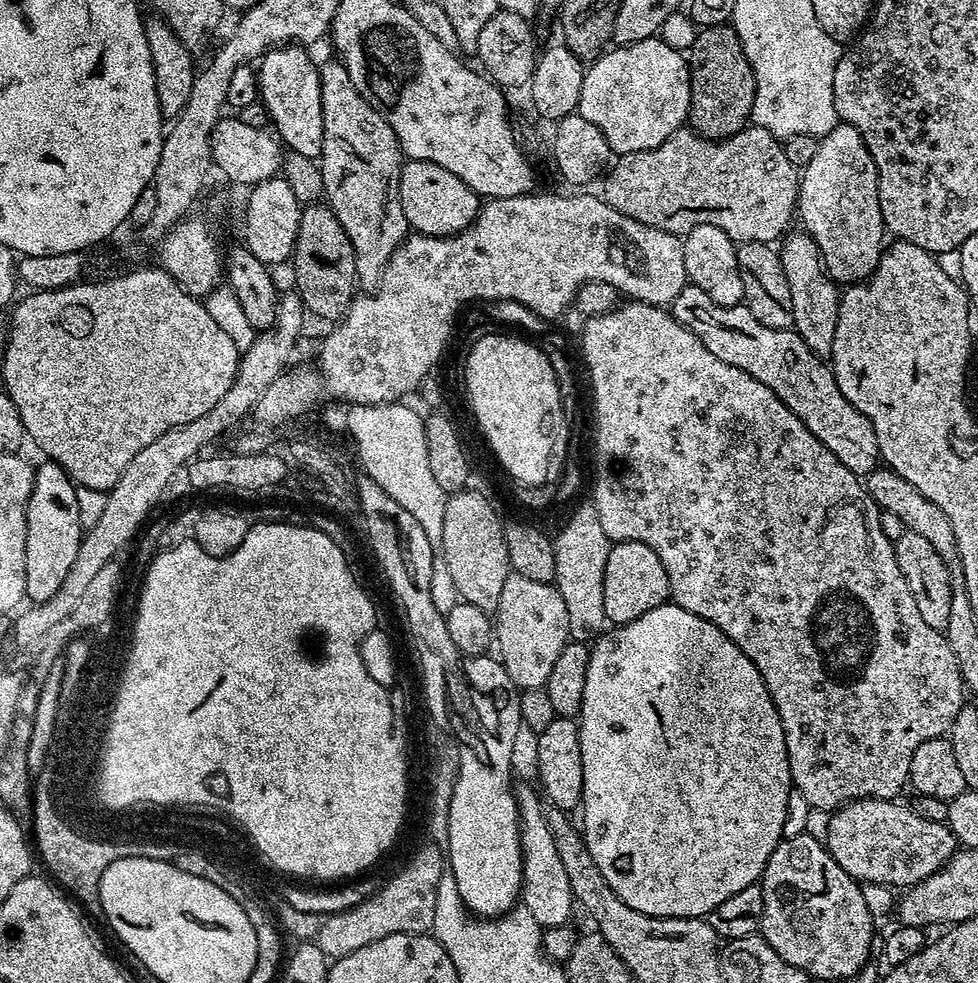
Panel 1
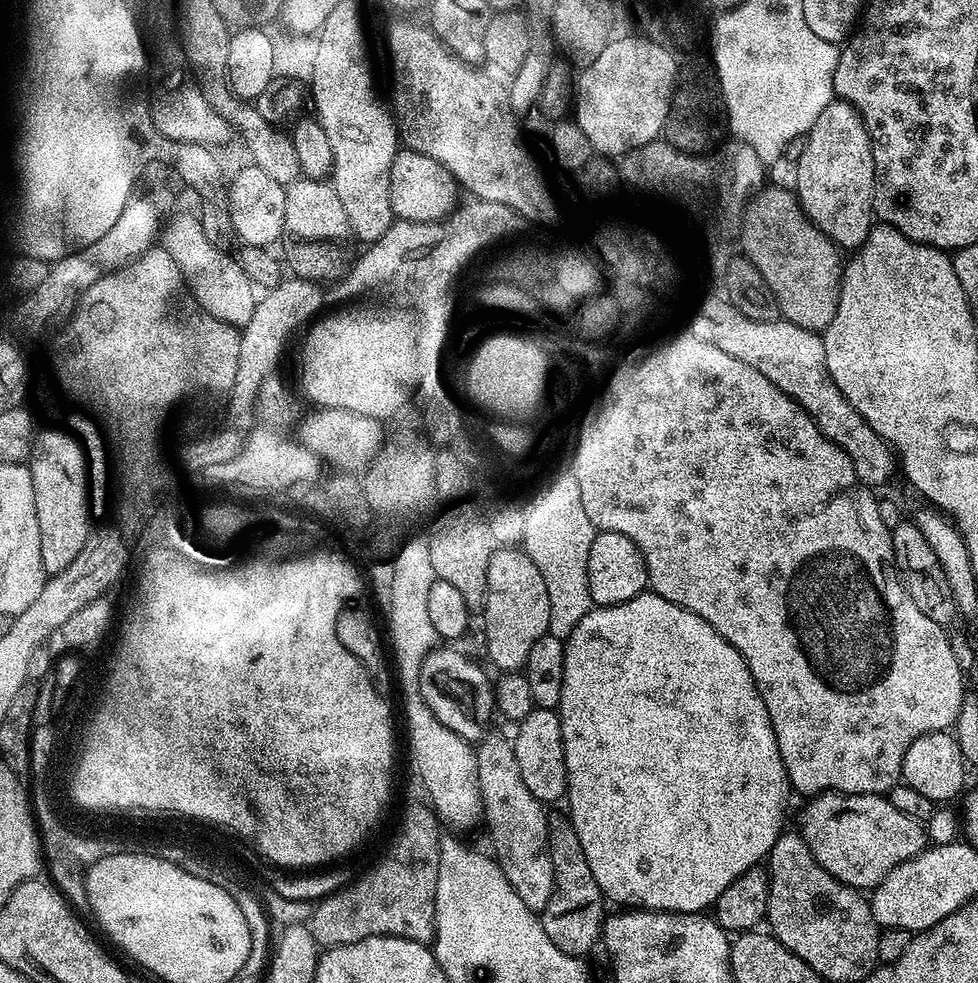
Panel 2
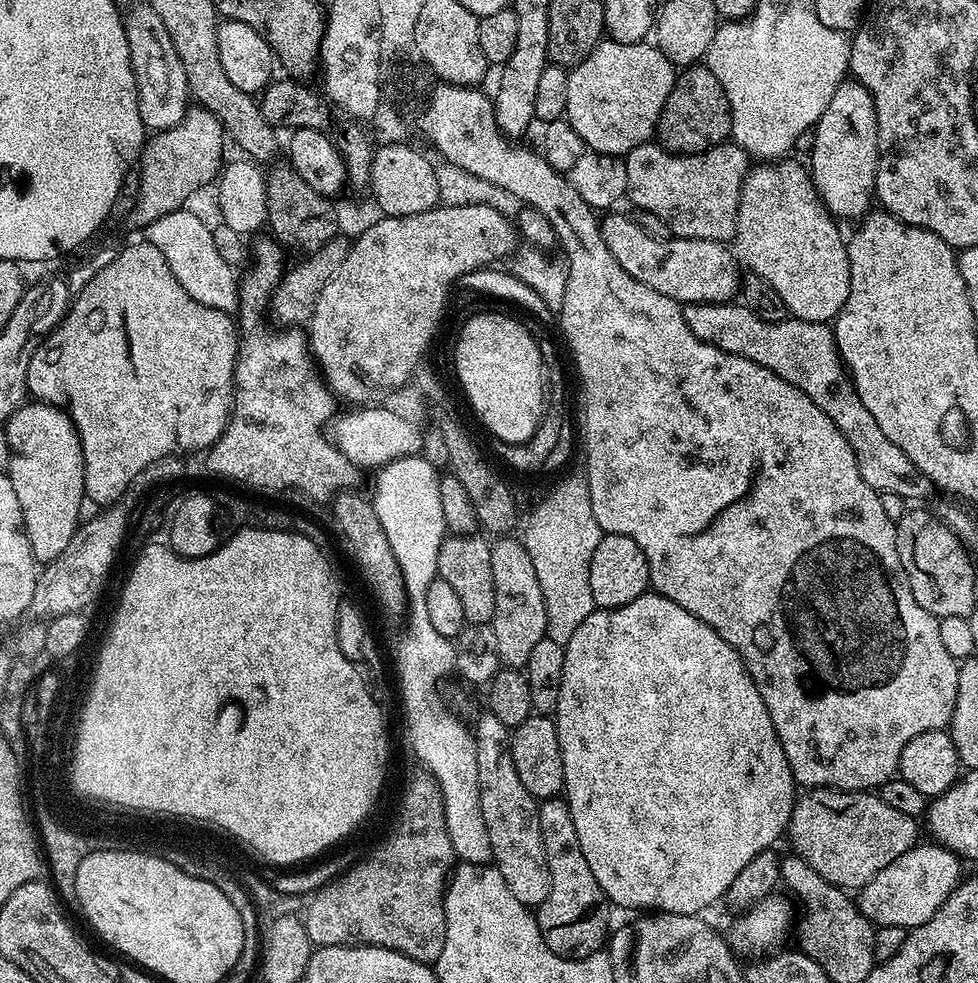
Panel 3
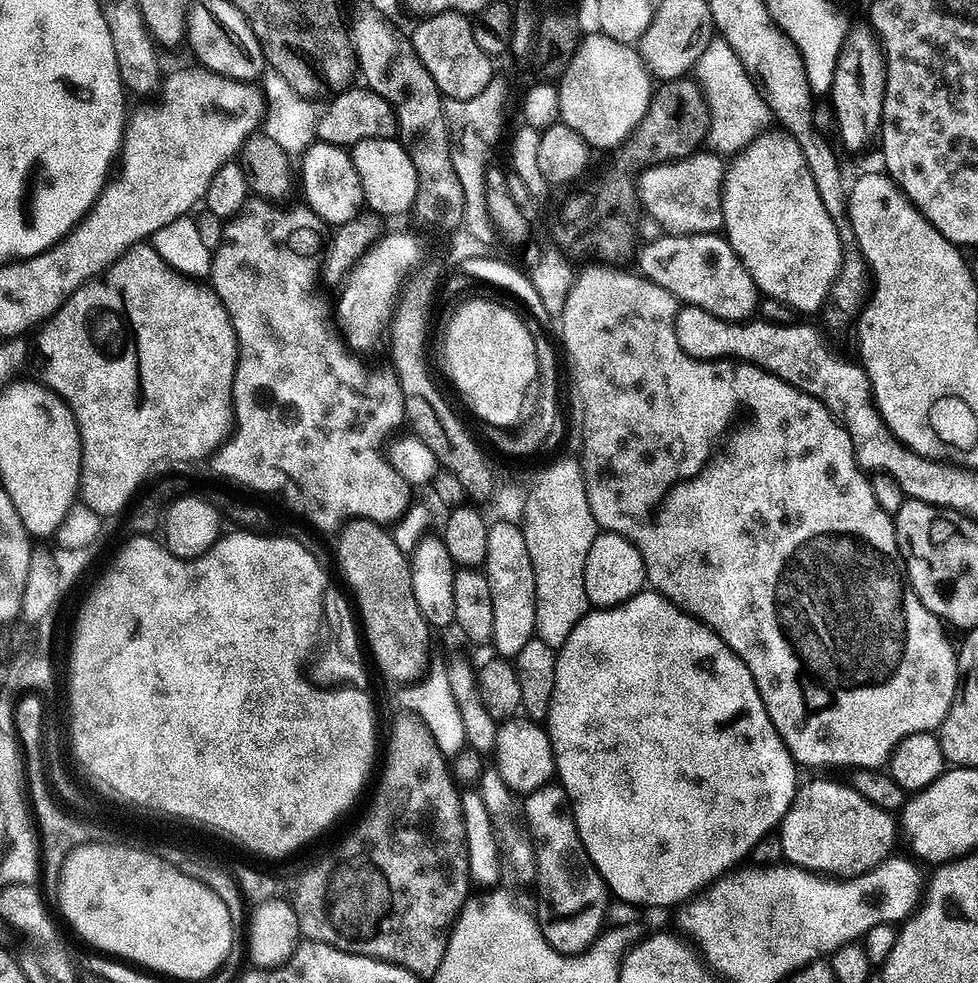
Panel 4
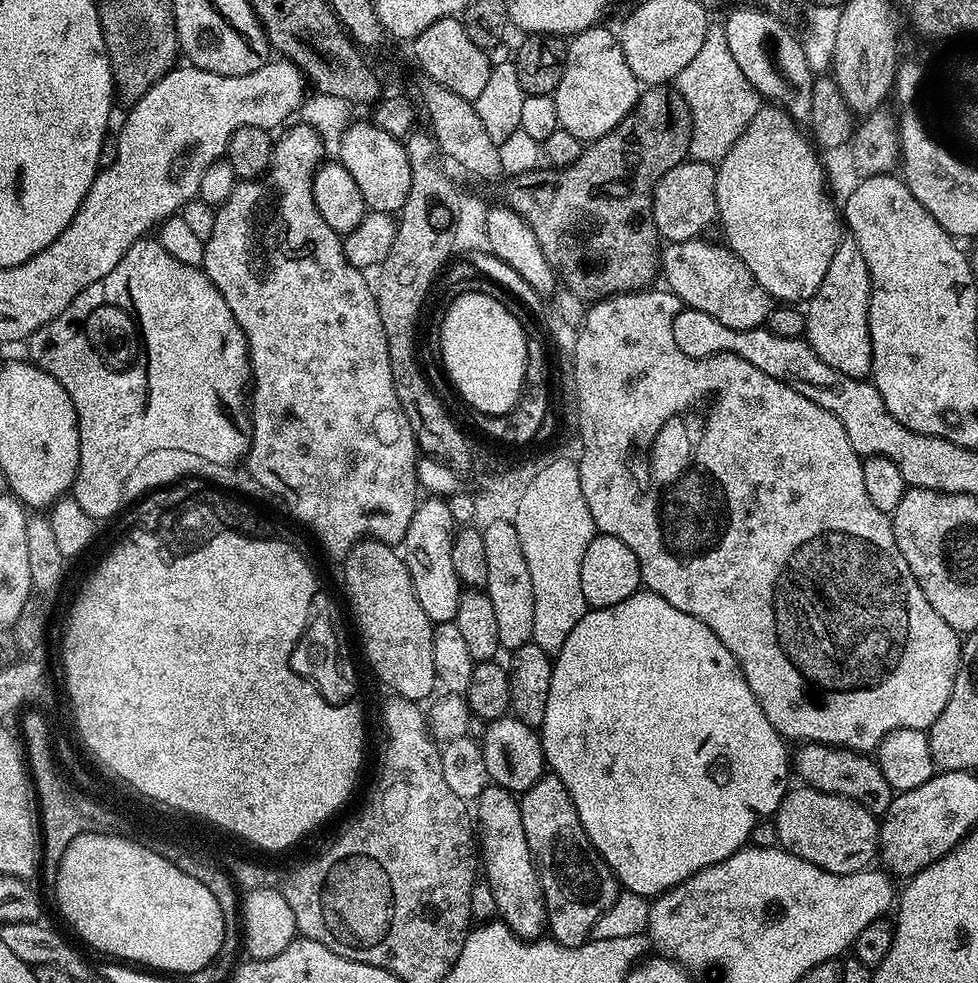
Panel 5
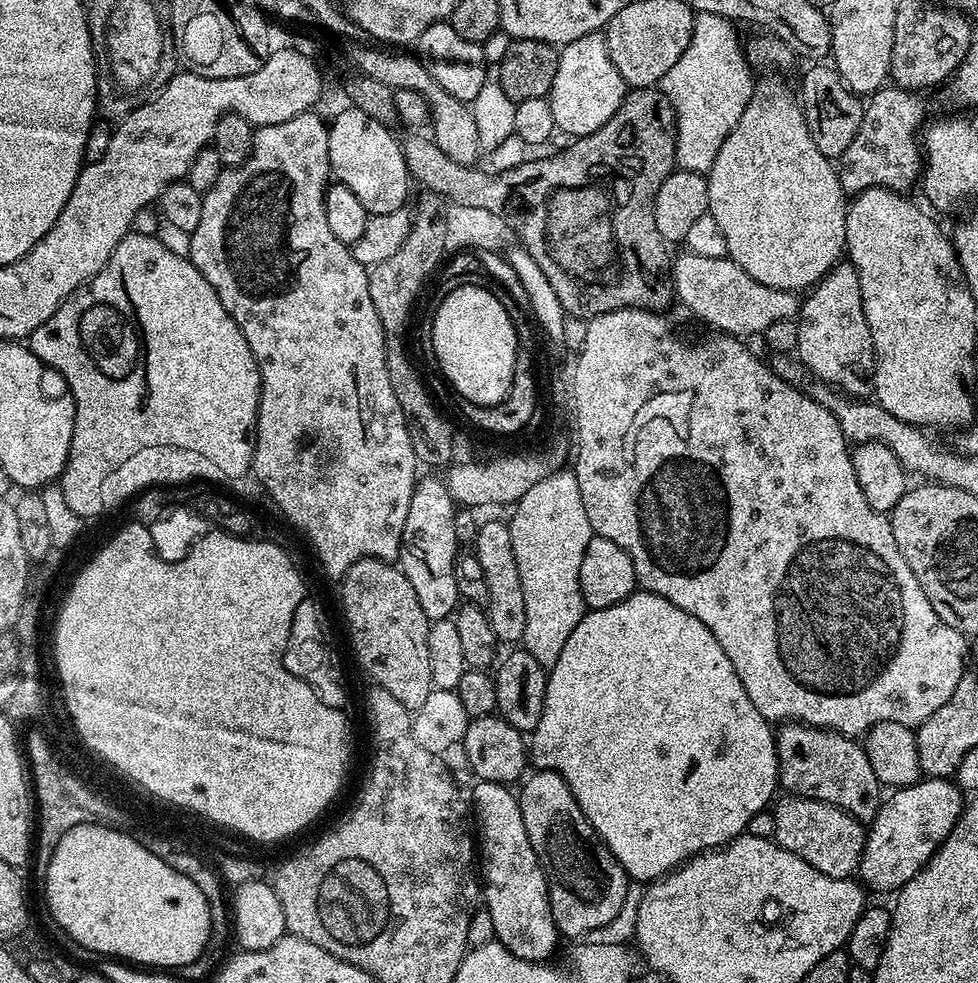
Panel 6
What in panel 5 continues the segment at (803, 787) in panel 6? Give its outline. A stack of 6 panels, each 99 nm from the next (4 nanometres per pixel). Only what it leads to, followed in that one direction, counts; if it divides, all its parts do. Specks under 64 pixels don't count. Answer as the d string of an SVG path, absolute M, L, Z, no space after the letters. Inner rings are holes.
M805 743L797 747L794 752L794 772L801 776L803 783L809 788L816 788L819 792L826 794L838 794L858 802L866 810L870 810L872 815L880 818L883 817L884 811L890 806L894 795L890 782L886 782L886 774L882 774L879 763L871 755L863 752L852 752L849 748L833 748L825 744Z

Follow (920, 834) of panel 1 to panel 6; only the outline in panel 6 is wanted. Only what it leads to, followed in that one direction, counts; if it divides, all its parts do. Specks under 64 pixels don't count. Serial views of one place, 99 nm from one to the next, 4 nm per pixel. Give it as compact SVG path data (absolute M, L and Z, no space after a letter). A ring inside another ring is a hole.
M791 794L783 798L785 800L774 808L775 843L790 850L790 854L798 854L802 862L814 866L814 870L830 878L849 879L860 867L864 853L865 825L830 802L818 802Z

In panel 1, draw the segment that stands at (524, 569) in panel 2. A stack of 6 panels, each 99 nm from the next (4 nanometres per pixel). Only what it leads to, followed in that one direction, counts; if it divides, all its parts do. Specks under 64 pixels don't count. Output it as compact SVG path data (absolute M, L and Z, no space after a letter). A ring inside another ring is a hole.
M509 574L494 613L494 648L500 651L498 659L517 689L545 687L558 654L569 642L566 602L562 602L555 583L543 584Z

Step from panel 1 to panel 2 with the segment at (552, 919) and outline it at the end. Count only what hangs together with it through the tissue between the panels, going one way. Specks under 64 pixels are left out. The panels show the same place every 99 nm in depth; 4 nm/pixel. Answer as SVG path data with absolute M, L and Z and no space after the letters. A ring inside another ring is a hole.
M491 740L483 745L484 749L481 747L477 751L476 761L482 814L486 820L488 818L496 846L494 859L506 874L510 886L514 886L514 894L518 894L532 912L540 914L556 893L554 862L548 846L550 823L544 813L547 811L522 780L515 747L509 741L507 744L504 740Z

